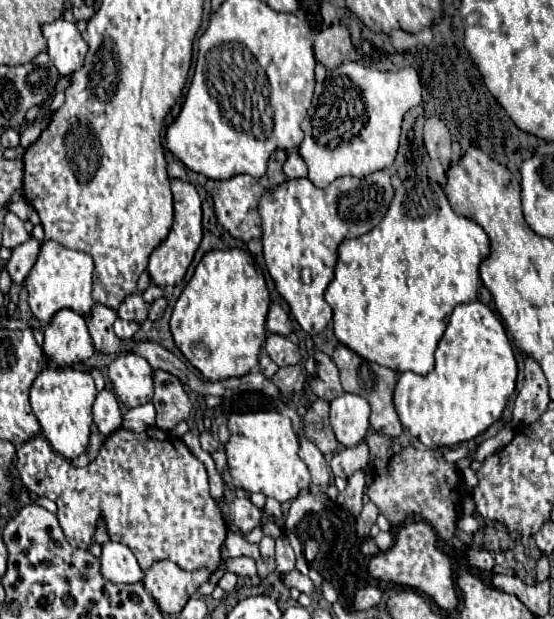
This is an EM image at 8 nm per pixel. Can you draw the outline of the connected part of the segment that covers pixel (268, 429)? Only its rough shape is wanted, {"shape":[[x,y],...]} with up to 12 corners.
{"shape":[[277,410],[227,418],[233,488],[279,502],[311,484]]}

